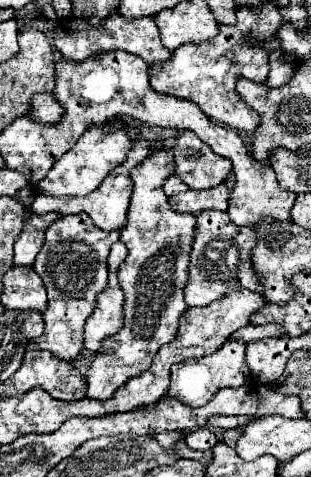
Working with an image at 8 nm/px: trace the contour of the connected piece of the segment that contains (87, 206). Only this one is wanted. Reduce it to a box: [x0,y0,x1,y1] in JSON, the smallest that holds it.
[28,127,150,231]

